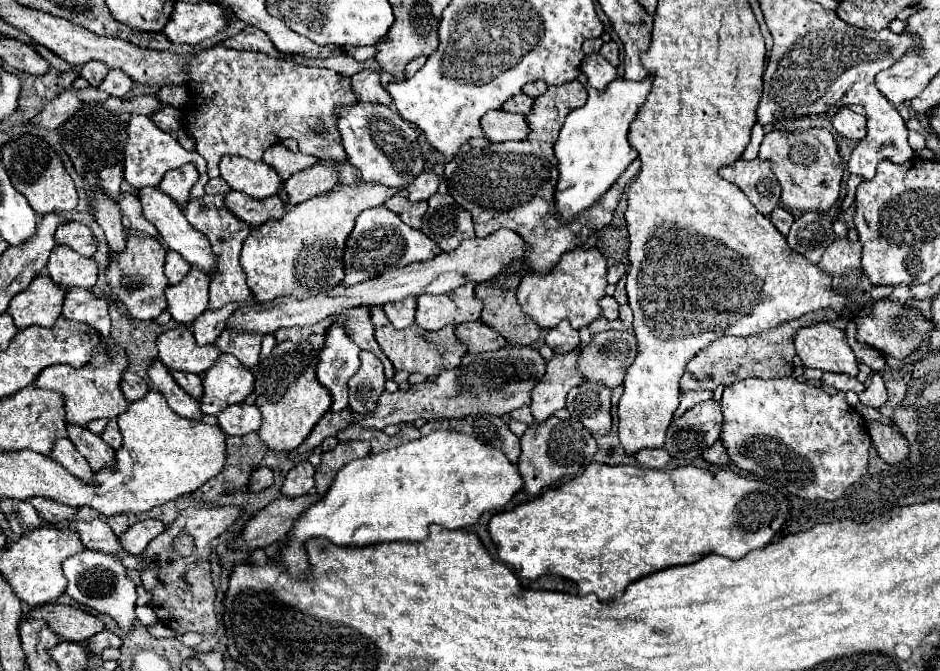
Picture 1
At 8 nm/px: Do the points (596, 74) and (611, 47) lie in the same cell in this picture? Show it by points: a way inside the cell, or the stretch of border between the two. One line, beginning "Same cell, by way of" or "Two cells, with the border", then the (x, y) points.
Two cells, with the border (600, 53), (609, 63), (611, 63), (612, 66), (615, 66), (617, 68)

